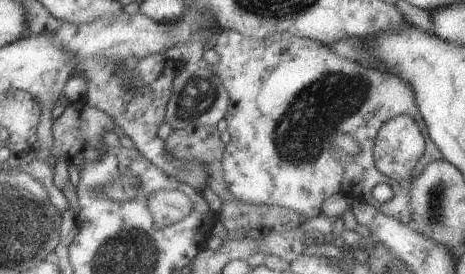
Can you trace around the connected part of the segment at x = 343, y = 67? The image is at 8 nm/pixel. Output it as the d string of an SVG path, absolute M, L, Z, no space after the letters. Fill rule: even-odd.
M220 29L211 45L220 55L220 63L209 65L208 68L220 77L230 99L223 122L230 133L230 142L225 145L222 168L224 180L235 199L242 203L283 206L308 220L320 215L321 203L335 193L366 202L371 199L374 187L379 183L387 183L392 187L394 196L383 203L373 199L373 207L386 216L393 216L411 225L412 180L394 180L376 168L375 136L386 121L399 114L407 114L415 120L426 141L426 150L418 169L424 170L432 161L443 160L444 157L428 134L428 127L417 107L416 93L404 79L359 61L337 57L323 42L287 32L259 39L249 35L245 37L235 30ZM342 133L351 134L362 147L349 162L335 159L332 154L332 141L337 134Z

